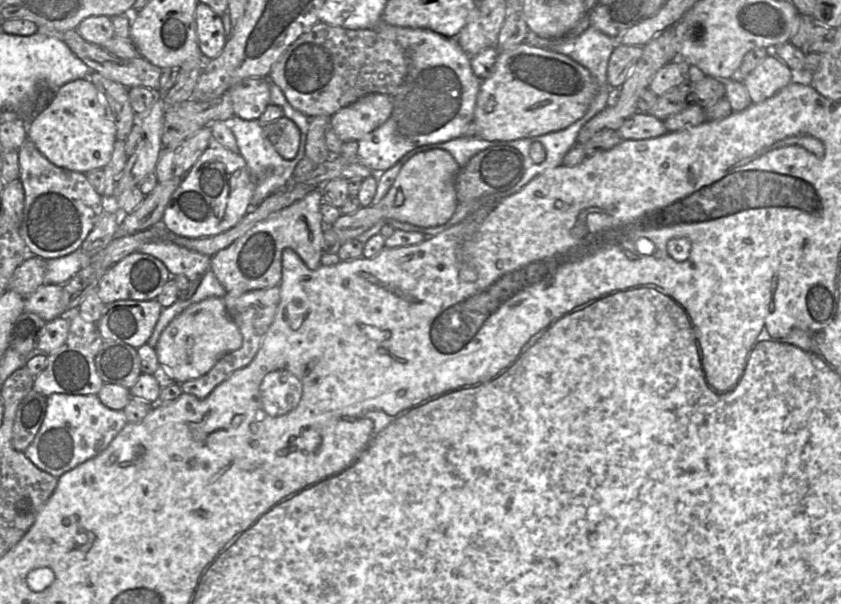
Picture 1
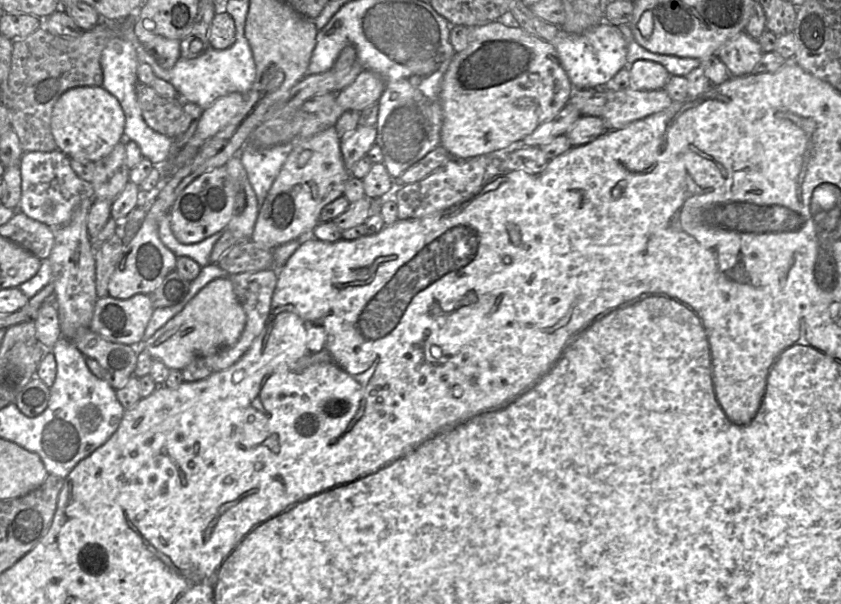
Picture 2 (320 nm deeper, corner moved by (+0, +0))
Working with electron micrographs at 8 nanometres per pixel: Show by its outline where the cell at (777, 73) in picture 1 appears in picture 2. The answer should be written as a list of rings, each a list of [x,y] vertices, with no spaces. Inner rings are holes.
[[[742,31],[725,43],[717,51],[717,56],[726,65],[731,77],[742,77],[752,74],[763,53],[759,42]]]

